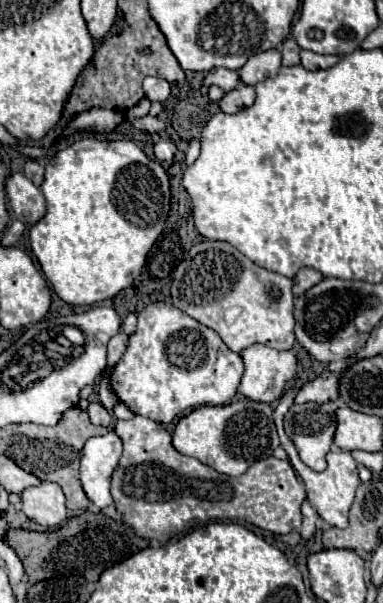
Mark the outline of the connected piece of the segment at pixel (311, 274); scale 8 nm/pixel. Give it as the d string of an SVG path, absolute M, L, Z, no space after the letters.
M303 267L297 271L295 275L295 283L293 283L293 295L303 295L307 289L311 289L311 285L317 285L319 281L323 279L323 275L317 271L317 269L311 269L311 267Z

